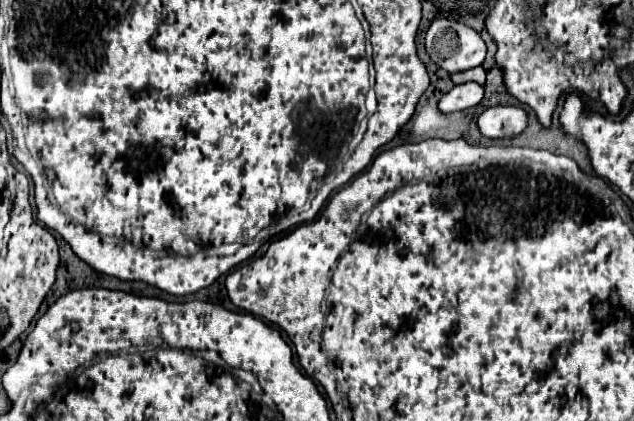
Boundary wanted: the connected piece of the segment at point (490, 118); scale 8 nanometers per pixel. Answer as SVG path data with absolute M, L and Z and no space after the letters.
M495 106L479 116L479 130L487 138L513 138L527 128L527 122L521 106Z

